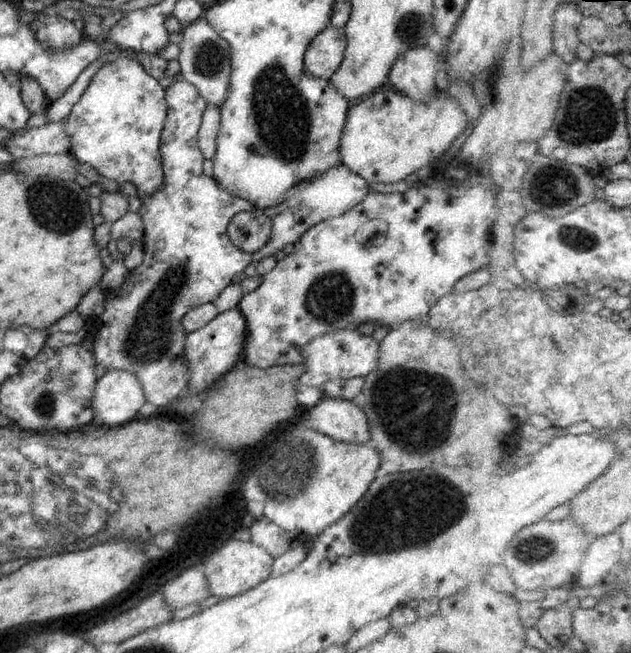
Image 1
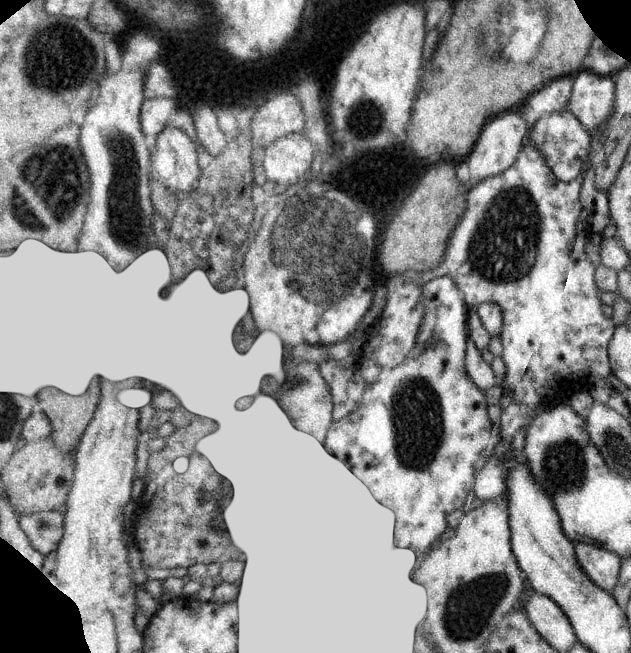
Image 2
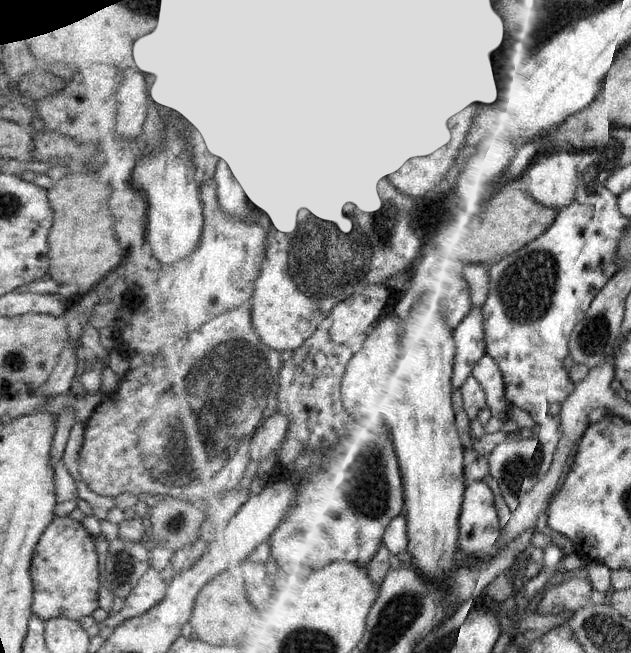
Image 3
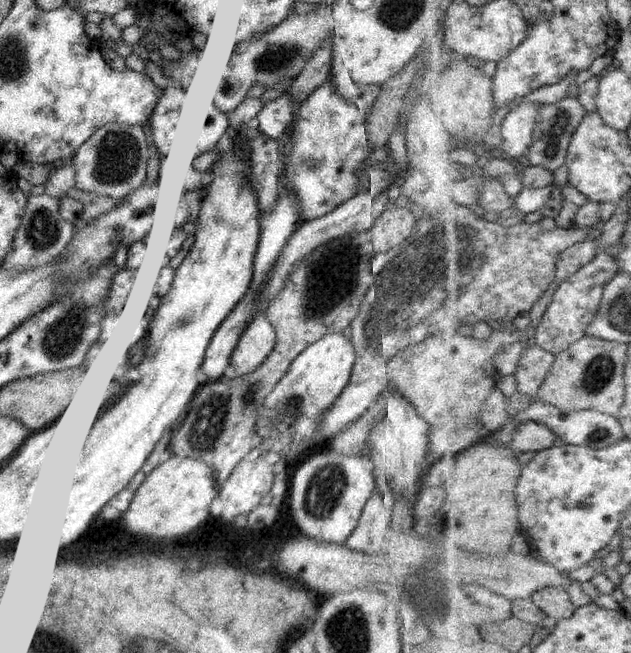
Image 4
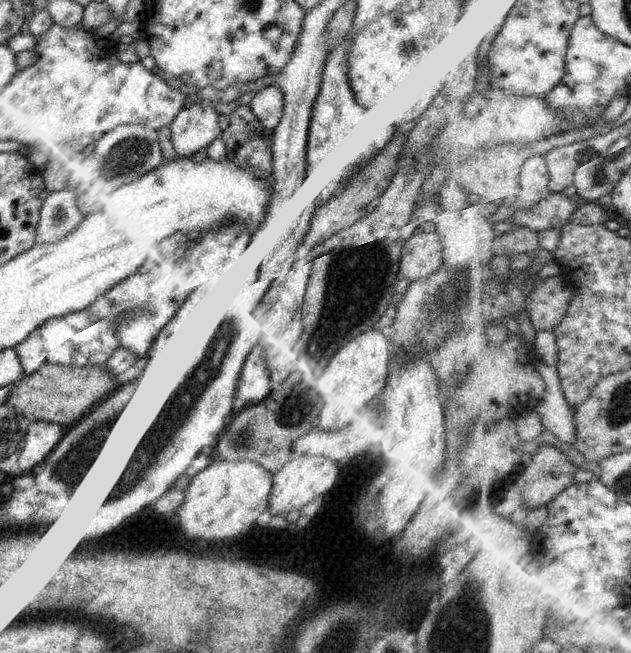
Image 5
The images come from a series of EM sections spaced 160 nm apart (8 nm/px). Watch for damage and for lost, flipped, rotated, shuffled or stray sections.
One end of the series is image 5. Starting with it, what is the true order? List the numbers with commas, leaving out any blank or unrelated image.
5, 4, 3, 2, 1

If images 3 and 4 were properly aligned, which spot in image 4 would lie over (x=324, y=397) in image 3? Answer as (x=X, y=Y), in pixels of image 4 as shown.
(x=314, y=289)

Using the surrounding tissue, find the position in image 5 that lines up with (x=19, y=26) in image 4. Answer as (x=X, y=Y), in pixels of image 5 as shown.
(x=53, y=25)

